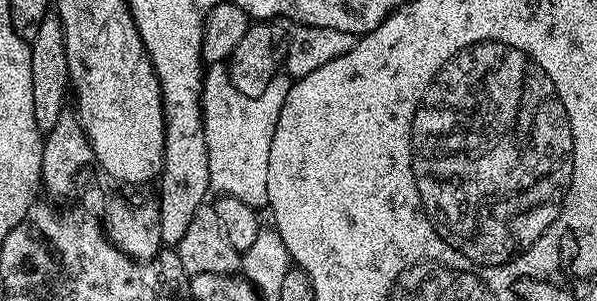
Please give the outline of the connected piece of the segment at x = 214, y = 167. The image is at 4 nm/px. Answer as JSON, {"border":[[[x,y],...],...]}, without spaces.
{"border":[[[211,64],[202,79],[202,126],[208,149],[210,188],[223,197],[240,199],[240,203],[248,203],[256,211],[261,210],[268,199],[268,155],[272,151],[272,135],[276,135],[276,119],[280,119],[280,107],[284,107],[291,86],[291,82],[282,77],[272,78],[255,97],[241,93],[243,90],[230,82],[225,64]]]}

